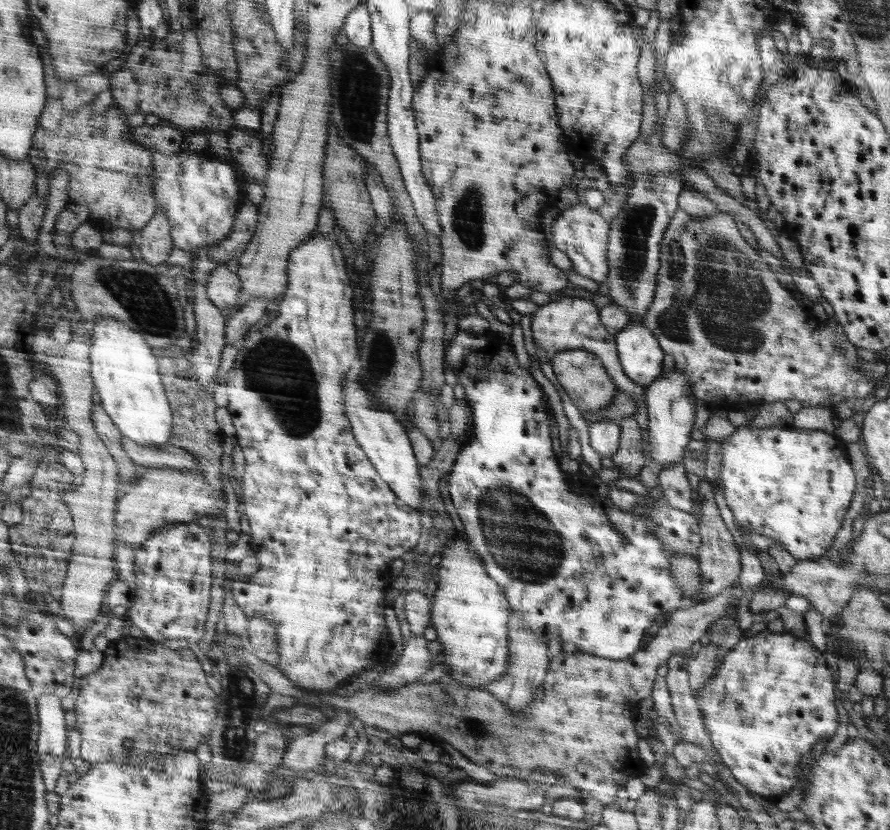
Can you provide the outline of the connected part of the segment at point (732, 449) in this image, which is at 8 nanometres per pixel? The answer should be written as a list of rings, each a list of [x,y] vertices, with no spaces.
[[[738,427],[729,439],[720,442],[720,468],[724,498],[738,525],[780,542],[797,560],[819,559],[832,546],[850,503],[853,502],[854,472],[846,460],[842,442],[834,434],[792,427]]]

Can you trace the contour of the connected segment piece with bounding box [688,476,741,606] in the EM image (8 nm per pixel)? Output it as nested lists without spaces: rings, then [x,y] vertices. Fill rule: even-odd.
[[[702,476],[697,491],[695,492],[695,501],[700,505],[700,535],[701,546],[698,550],[697,560],[700,561],[701,568],[701,590],[697,596],[692,596],[688,605],[701,603],[702,601],[712,598],[734,585],[739,584],[738,575],[741,571],[740,551],[730,534],[726,529],[720,512],[714,500],[713,487],[710,480]]]

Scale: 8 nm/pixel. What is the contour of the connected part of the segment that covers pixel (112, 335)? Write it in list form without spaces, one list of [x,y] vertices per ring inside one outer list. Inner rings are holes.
[[[119,320],[95,321],[93,330],[93,375],[97,392],[102,395],[105,409],[125,436],[135,440],[142,448],[162,448],[170,442],[175,429],[175,414],[164,381],[161,361],[154,354],[154,347],[141,332],[132,330]]]

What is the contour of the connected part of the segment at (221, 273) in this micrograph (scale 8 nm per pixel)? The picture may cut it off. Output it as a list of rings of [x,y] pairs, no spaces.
[[[226,264],[219,266],[209,278],[209,297],[223,312],[234,311],[238,307],[242,291],[238,273],[232,272]]]

